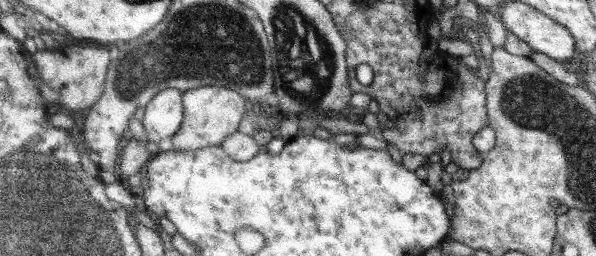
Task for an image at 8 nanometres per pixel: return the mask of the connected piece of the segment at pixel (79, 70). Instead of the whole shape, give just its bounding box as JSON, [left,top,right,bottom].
[33,45,109,116]

